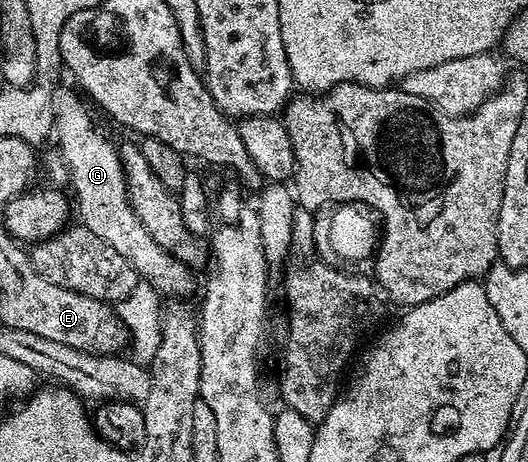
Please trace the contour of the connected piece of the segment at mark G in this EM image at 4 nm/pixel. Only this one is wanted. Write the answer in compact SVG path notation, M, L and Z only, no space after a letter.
M57 91L52 98L52 123L54 140L60 143L60 156L68 167L68 176L76 191L74 204L80 207L83 227L94 230L102 242L114 246L114 250L130 262L137 277L153 284L157 292L165 297L190 295L196 288L192 281L193 269L154 242L154 238L150 238L150 230L146 230L138 214L134 214L132 203L128 201L128 183L124 177L119 147L115 143L112 145L111 138L102 129L92 125L92 112L87 108L89 105L81 100L72 92Z

